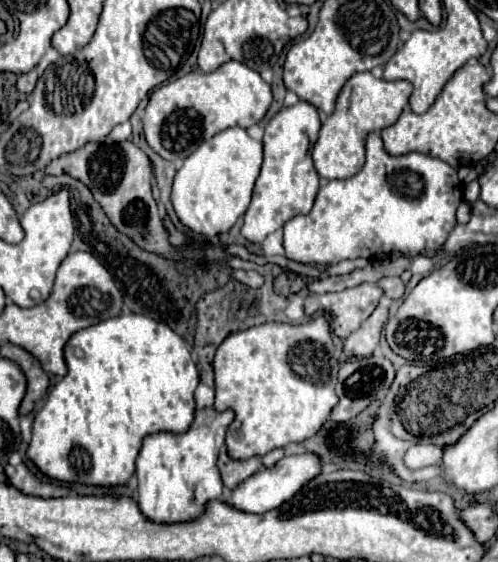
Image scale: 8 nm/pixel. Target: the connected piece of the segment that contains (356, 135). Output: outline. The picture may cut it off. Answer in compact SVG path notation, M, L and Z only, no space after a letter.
M369 71L353 73L341 87L335 111L323 121L317 143L311 149L313 165L319 177L325 179L347 179L353 177L365 161L365 137L371 131L381 131L393 125L411 97L409 81L385 81L373 77Z

